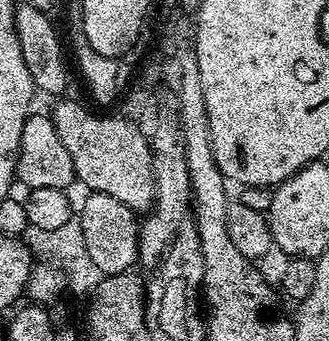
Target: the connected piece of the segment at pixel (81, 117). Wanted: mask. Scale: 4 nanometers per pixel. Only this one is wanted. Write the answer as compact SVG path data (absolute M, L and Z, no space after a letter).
M58 99L54 103L58 104L51 111L51 119L59 139L63 141L63 147L67 149L67 154L71 154L71 166L76 179L82 180L89 192L102 192L111 198L119 198L119 202L123 202L123 206L130 208L134 214L148 213L155 198L155 174L146 133L141 133L134 121L122 119L120 115L96 116L83 105L65 99Z

